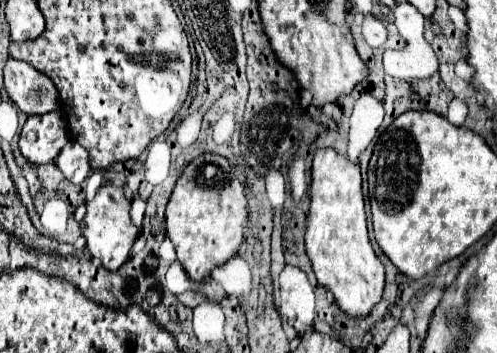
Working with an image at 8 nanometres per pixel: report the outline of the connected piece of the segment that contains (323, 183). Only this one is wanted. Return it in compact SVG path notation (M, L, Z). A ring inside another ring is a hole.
M329 147L317 149L311 165L311 205L307 213L305 245L319 285L333 291L345 313L363 317L379 303L385 285L385 269L367 237L359 163Z

